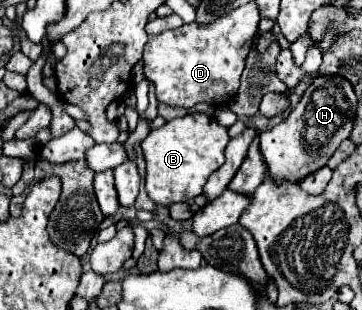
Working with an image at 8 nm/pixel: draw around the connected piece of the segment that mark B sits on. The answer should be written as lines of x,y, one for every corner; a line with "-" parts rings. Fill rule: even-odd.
191,113
173,121
167,121
163,127
153,129
149,137
141,143
147,175
145,175
145,189
155,203
173,205
185,203
203,193
203,185
207,177
217,171
225,161
225,147
231,141
227,127
219,125
215,117
205,113

